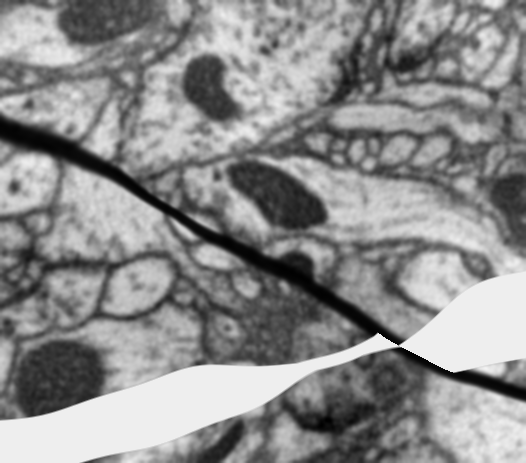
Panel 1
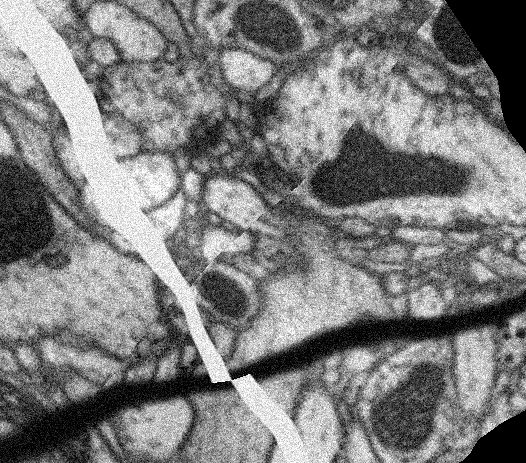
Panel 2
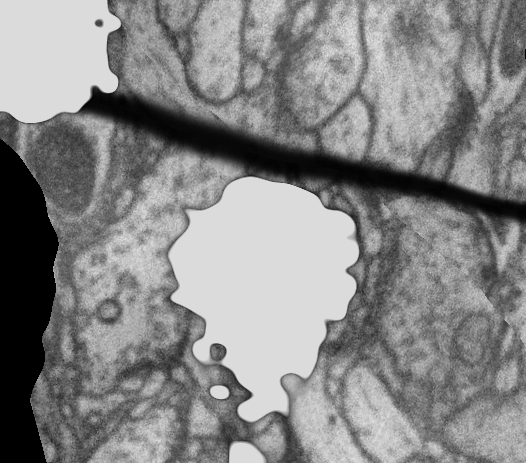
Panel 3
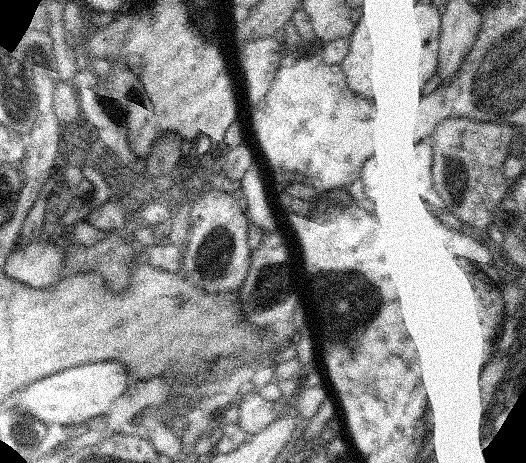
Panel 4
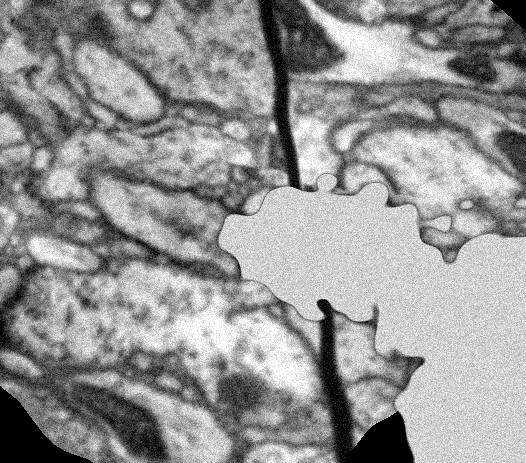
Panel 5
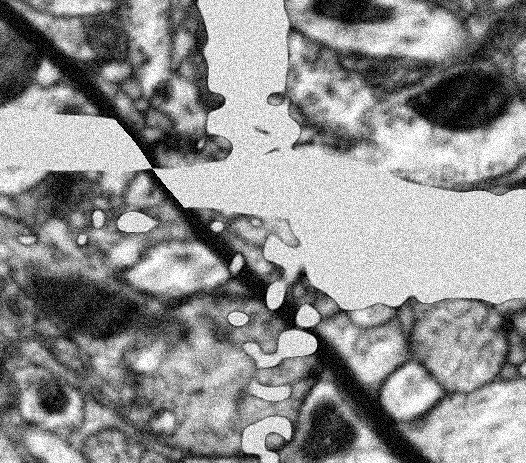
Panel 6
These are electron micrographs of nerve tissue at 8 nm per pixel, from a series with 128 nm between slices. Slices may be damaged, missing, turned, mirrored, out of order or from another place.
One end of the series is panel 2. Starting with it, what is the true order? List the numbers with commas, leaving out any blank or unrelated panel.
2, 4, 1, 3, 5, 6

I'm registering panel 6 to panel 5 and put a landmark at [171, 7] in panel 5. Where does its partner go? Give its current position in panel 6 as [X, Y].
[153, 378]

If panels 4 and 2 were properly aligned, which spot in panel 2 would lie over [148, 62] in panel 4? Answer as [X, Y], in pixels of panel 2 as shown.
[23, 301]

